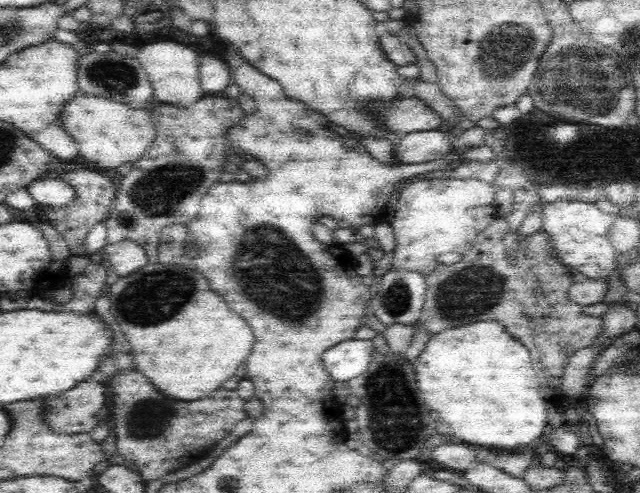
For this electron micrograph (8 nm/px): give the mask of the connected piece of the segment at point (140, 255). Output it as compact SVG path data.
M130 240L108 244L100 251L102 260L108 261L110 267L118 273L118 278L124 278L138 271L149 263L146 251Z

